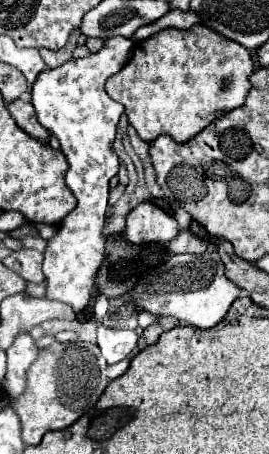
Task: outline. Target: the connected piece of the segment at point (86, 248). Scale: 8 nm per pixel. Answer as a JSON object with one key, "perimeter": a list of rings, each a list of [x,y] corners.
{"perimeter":[[[114,36],[88,58],[70,60],[54,70],[38,74],[32,86],[32,104],[36,108],[40,124],[60,140],[60,150],[66,154],[70,170],[66,172],[66,184],[74,192],[78,206],[60,224],[58,234],[48,240],[44,252],[44,276],[46,298],[58,300],[78,314],[82,312],[94,292],[96,274],[106,258],[104,254],[104,214],[108,206],[108,182],[118,174],[118,156],[112,150],[118,120],[124,106],[114,102],[106,90],[106,80],[120,72],[130,60],[134,42],[130,38]]]}

